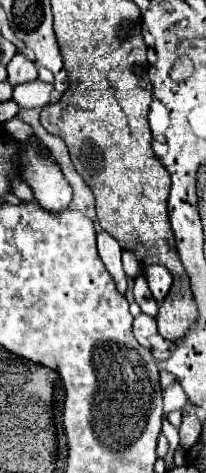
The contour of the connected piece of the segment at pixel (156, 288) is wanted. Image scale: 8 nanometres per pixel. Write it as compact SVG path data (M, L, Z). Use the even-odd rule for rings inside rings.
M145 266L143 268L143 276L149 284L149 290L153 294L153 298L157 302L161 302L165 298L165 294L169 292L171 288L171 274L167 268L163 266Z

